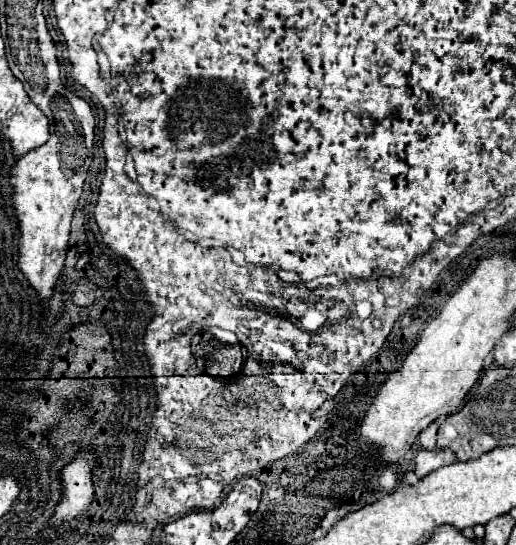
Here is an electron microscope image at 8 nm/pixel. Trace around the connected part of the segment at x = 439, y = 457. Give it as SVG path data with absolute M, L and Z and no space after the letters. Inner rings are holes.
M434 448L434 450L420 450L416 454L416 476L418 478L424 478L426 474L442 468L442 466L448 466L448 464L454 464L456 462L456 454L448 448Z

